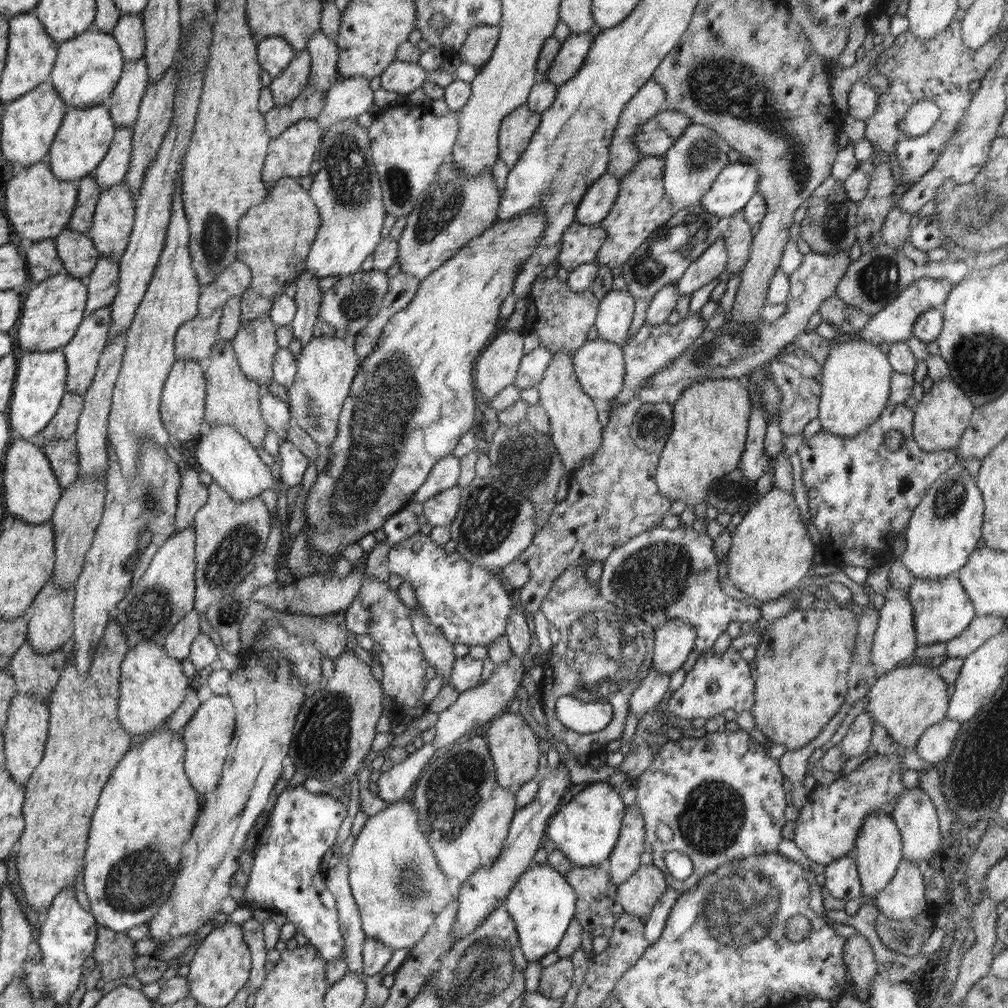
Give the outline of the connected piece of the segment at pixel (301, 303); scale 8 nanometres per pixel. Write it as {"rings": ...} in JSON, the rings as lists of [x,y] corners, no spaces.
{"rings":[[[306,269],[295,278],[295,282],[297,292],[293,299],[297,309],[290,325],[294,338],[304,346],[313,337],[312,327],[319,317],[323,292],[318,289],[319,278]]]}

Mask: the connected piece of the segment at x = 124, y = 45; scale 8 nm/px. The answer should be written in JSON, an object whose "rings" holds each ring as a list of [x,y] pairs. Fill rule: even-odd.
{"rings":[[[121,15],[111,35],[118,41],[126,63],[143,58],[146,37],[141,15]]]}

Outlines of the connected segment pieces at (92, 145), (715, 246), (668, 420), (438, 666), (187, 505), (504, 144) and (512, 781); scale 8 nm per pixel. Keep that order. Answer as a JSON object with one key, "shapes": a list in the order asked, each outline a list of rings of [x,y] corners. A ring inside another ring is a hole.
{"shapes":[[[[107,103],[90,108],[68,108],[45,160],[52,174],[60,180],[76,183],[79,179],[89,176],[107,153],[116,129]]],[[[722,235],[702,252],[702,256],[694,260],[685,270],[682,278],[676,282],[679,293],[692,294],[702,286],[712,282],[714,278],[726,269],[727,250]]],[[[646,403],[636,411],[629,435],[643,451],[659,455],[669,439],[673,427],[673,405]]],[[[417,605],[415,609],[411,620],[413,631],[427,661],[435,668],[436,675],[443,678],[445,682],[443,686],[446,686],[455,661],[455,655],[452,652],[453,644],[450,644],[445,634],[424,616],[420,606]]],[[[189,466],[181,478],[175,514],[176,532],[193,528],[196,513],[206,505],[209,493],[207,486],[199,480],[198,472]]],[[[526,103],[515,109],[502,120],[499,128],[499,156],[509,169],[521,158],[541,122],[541,116],[530,112]]],[[[508,712],[493,719],[486,740],[495,766],[495,778],[500,786],[515,791],[536,776],[538,758],[541,755],[539,740],[520,714]]]]}

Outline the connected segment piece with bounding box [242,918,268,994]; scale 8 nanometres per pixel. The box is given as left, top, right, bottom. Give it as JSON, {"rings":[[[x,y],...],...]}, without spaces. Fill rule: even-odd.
{"rings":[[[252,918],[242,926],[243,938],[250,950],[252,960],[252,970],[247,983],[252,988],[252,994],[254,994],[262,986],[267,976],[265,965],[268,954],[263,938],[263,923]]]}

